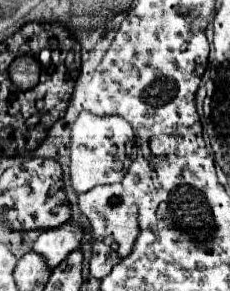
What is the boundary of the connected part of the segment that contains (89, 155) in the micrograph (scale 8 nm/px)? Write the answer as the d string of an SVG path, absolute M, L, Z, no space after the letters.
M81 111L71 131L71 183L77 193L87 193L95 185L117 183L137 159L135 133L131 123L119 115L99 117L91 111Z

